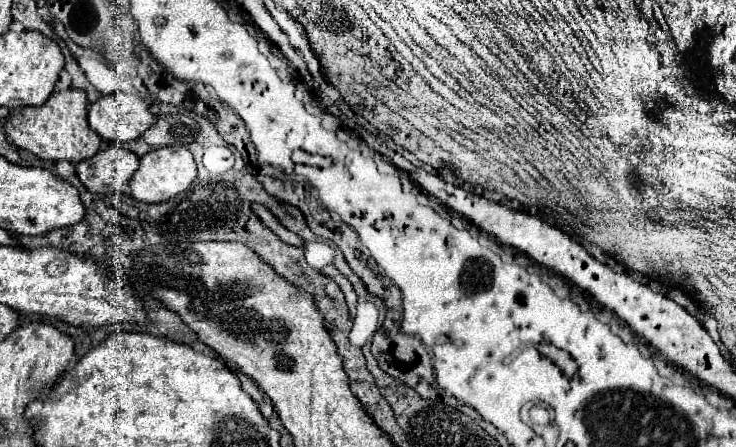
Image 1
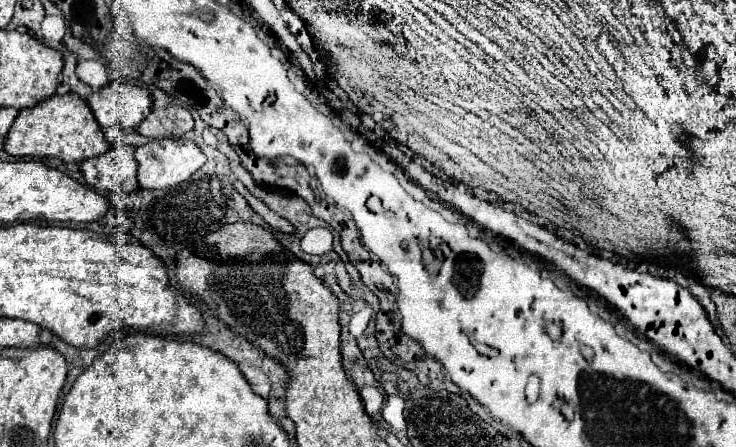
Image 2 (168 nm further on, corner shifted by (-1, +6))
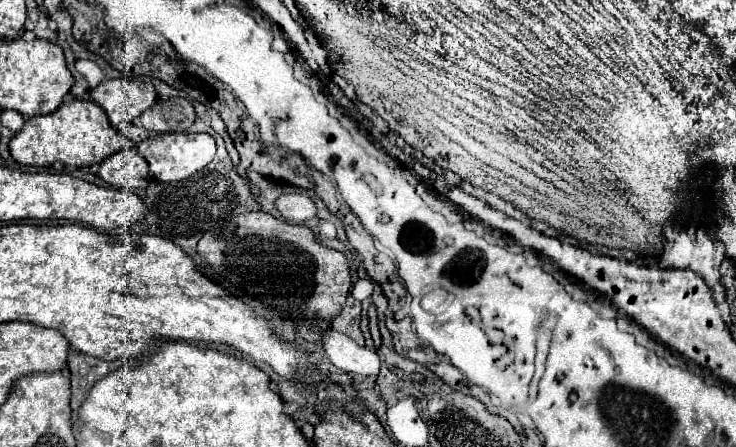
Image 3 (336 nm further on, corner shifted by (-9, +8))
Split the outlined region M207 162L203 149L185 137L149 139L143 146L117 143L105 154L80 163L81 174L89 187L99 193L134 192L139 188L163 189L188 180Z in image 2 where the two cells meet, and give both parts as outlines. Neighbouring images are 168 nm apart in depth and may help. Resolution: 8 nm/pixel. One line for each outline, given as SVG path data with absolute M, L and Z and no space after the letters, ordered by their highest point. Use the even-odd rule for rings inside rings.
M185 137L149 139L143 146L135 147L134 158L138 164L137 180L144 189L163 189L188 180L207 162L203 149Z
M115 142L105 154L80 163L81 174L99 193L134 192L140 188L134 154L135 146Z

